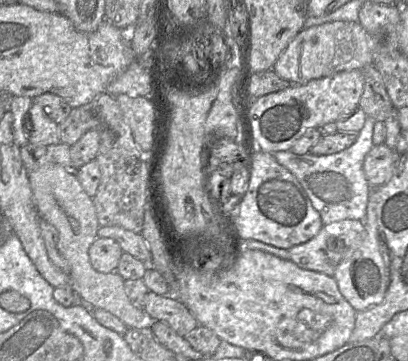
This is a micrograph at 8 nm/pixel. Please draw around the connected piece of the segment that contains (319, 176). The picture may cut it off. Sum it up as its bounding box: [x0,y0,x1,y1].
[274,116,376,225]

